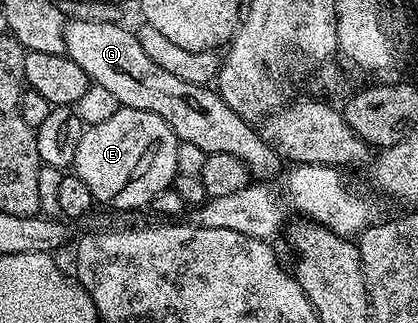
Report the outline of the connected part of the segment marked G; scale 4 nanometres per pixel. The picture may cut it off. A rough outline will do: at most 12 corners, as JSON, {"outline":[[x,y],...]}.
{"outline":[[68,21],[64,53],[257,182],[282,162],[215,88],[158,67],[124,25]]}

